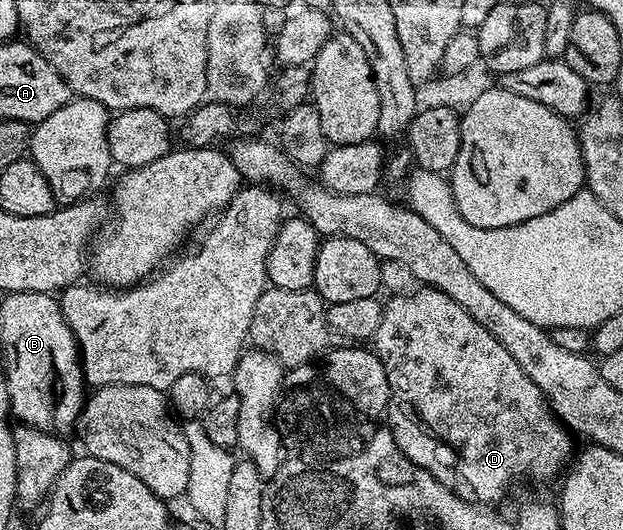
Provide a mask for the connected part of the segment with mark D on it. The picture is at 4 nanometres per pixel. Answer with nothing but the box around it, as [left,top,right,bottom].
[373,286,572,506]

